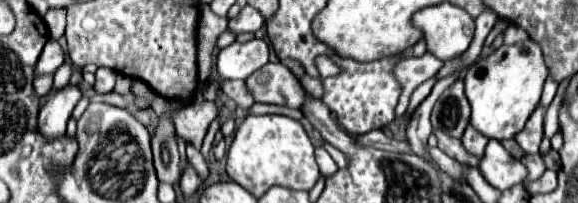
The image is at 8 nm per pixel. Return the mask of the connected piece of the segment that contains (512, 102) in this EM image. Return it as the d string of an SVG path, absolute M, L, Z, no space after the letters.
M530 38L514 46L500 46L488 58L476 60L464 76L466 98L472 106L470 124L486 138L496 138L498 142L514 138L538 106L544 80L544 58L536 42L532 42Z

